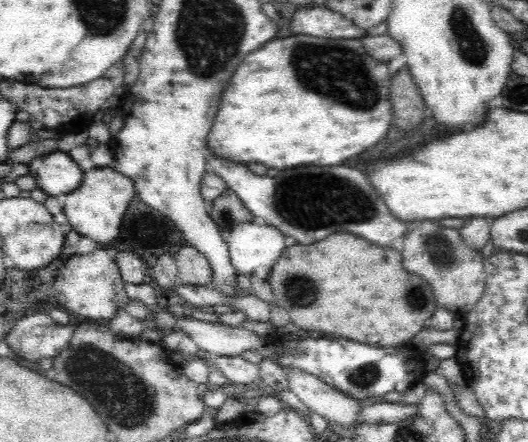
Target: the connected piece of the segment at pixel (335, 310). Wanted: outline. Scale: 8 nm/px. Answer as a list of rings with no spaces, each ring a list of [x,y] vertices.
[[[350,233],[329,235],[327,239],[307,247],[286,247],[267,280],[277,298],[277,306],[283,307],[289,313],[291,323],[301,330],[320,331],[326,336],[327,333],[335,333],[339,337],[364,344],[369,343],[369,335],[379,335],[379,345],[386,348],[409,343],[421,329],[428,326],[430,317],[438,308],[429,282],[402,266],[401,253],[396,245],[373,245]]]

